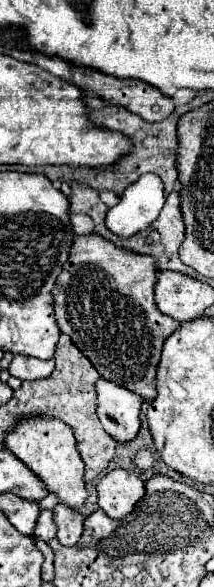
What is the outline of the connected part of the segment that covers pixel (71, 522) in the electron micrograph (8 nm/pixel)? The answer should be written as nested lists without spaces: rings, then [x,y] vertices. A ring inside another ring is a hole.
[[[57,504],[53,508],[53,518],[57,526],[57,540],[63,546],[75,546],[83,532],[83,514],[77,510],[71,510],[63,504]]]

